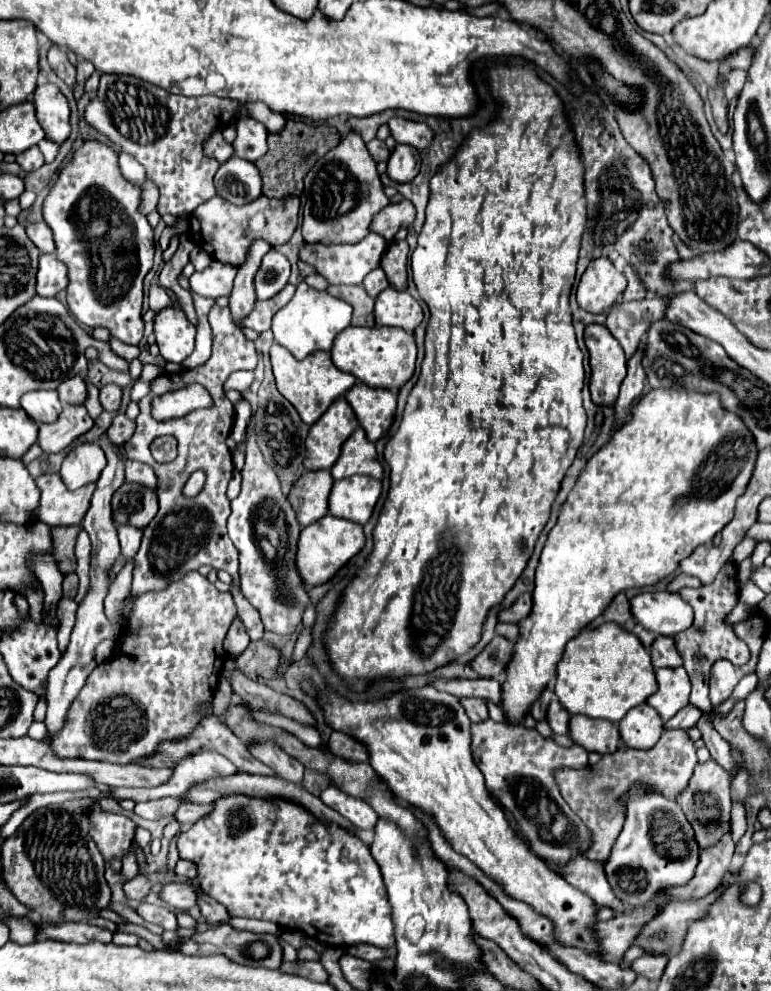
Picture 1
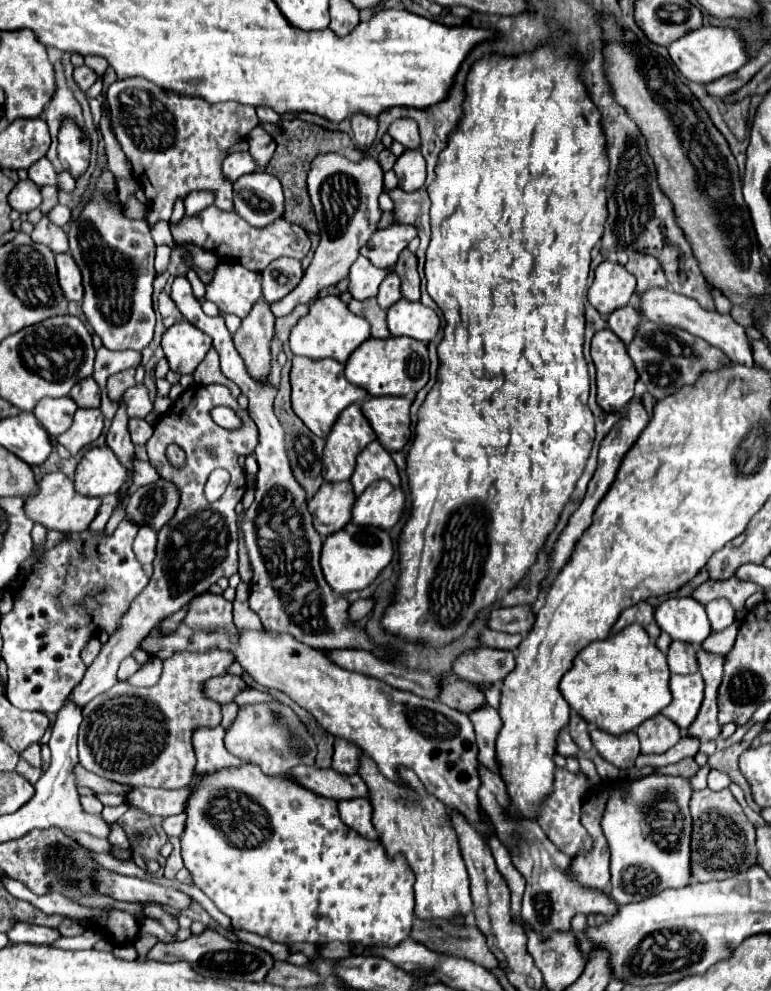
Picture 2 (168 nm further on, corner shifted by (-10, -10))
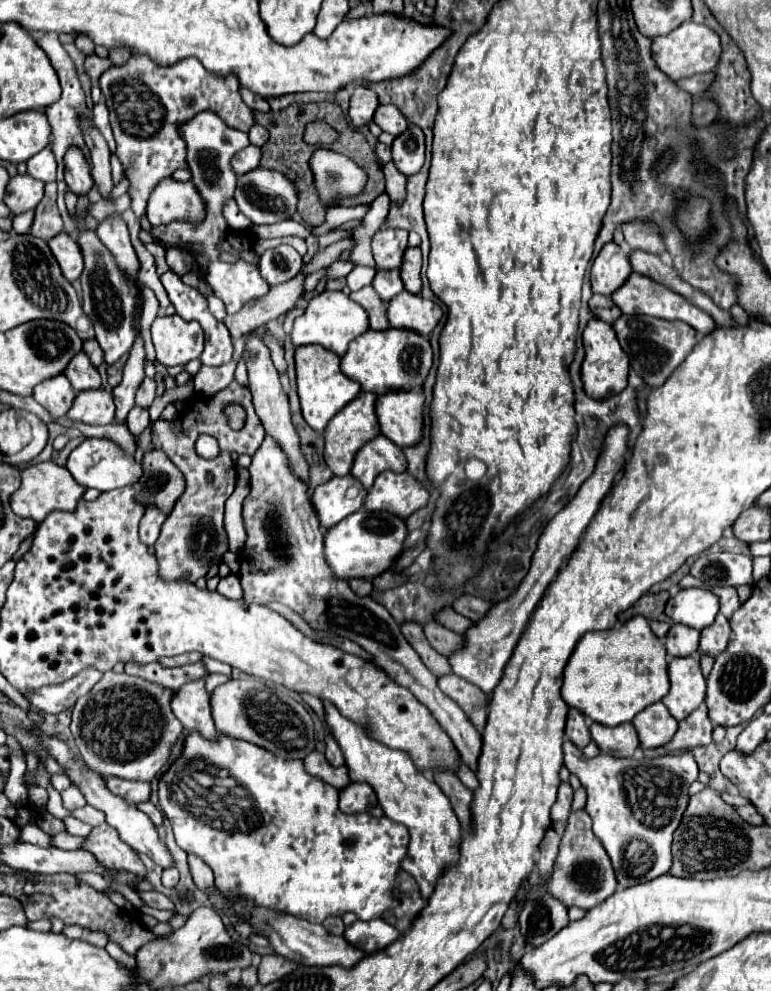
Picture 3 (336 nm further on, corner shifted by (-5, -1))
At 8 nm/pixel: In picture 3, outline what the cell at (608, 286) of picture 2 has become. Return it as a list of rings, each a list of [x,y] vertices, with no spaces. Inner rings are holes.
[[[613,241],[607,243],[591,265],[593,293],[613,295],[613,291],[619,289],[619,285],[623,285],[627,281],[631,271],[633,271],[633,267],[629,263],[629,255]]]

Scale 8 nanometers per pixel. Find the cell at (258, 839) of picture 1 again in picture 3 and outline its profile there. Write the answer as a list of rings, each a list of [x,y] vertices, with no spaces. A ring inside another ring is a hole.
[[[189,733],[181,757],[159,779],[157,795],[159,795],[159,807],[163,809],[165,817],[171,821],[177,845],[185,853],[193,853],[193,855],[201,857],[213,869],[215,887],[225,897],[229,897],[231,901],[243,899],[249,905],[289,913],[289,915],[305,919],[309,923],[323,923],[327,917],[343,917],[347,913],[355,913],[357,919],[369,921],[369,919],[381,917],[389,909],[399,907],[399,899],[397,899],[399,881],[397,881],[397,875],[401,871],[399,861],[403,861],[403,857],[407,855],[407,845],[409,845],[407,827],[403,827],[399,823],[393,823],[387,817],[377,819],[377,817],[363,815],[363,813],[357,813],[357,815],[341,813],[339,807],[337,807],[337,789],[323,783],[323,781],[319,781],[317,777],[309,775],[305,771],[305,767],[303,767],[303,761],[299,761],[299,759],[283,759],[283,757],[271,755],[271,751],[267,751],[263,747],[257,747],[257,745],[241,741],[241,739],[231,739],[231,737],[225,737],[225,735],[219,735],[217,741],[207,741],[199,733]]]

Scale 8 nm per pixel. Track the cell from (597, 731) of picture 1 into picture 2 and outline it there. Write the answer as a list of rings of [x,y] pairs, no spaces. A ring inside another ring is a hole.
[[[594,728],[590,732],[594,748],[598,750],[598,754],[608,760],[610,764],[618,766],[618,768],[632,768],[638,754],[640,754],[640,742],[638,736],[634,732],[626,732],[620,736],[612,736],[604,730]]]

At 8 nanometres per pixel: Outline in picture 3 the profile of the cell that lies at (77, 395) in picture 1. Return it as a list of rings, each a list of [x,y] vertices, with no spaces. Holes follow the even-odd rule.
[[[83,351],[71,359],[69,367],[65,369],[65,377],[71,381],[71,387],[75,389],[75,393],[101,387],[101,377]]]

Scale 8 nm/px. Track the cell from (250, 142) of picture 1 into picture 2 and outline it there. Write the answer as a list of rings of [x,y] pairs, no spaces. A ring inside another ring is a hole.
[[[256,126],[250,134],[248,134],[248,144],[250,144],[250,154],[252,158],[260,164],[260,168],[264,168],[268,164],[268,160],[274,154],[274,140],[272,136],[268,136],[268,132],[264,132],[260,126]]]

